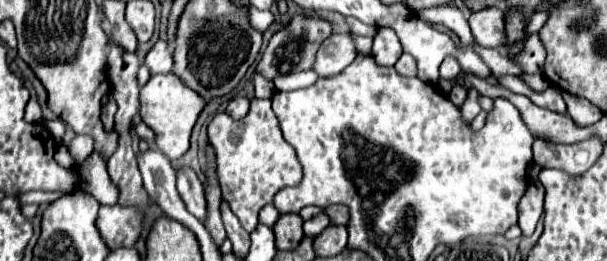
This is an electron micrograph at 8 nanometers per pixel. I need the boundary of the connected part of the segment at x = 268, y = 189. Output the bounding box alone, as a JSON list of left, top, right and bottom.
[208,98,302,232]

